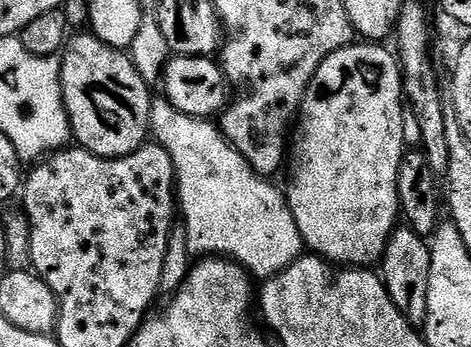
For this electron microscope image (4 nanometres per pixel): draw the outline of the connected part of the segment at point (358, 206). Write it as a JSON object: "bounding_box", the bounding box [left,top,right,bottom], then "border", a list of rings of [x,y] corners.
{"bounding_box":[286,43,406,267],"border":[[[353,43],[346,46],[345,49],[334,51],[320,64],[310,87],[304,92],[298,120],[295,122],[294,132],[290,137],[290,148],[286,153],[286,174],[288,173],[286,196],[290,211],[294,215],[294,223],[298,223],[298,231],[302,235],[305,246],[313,254],[323,257],[325,261],[332,262],[336,267],[375,266],[375,261],[377,264],[383,258],[386,243],[392,237],[392,231],[397,228],[398,218],[401,216],[400,200],[398,199],[398,167],[406,152],[406,146],[404,146],[406,105],[402,100],[404,91],[397,54],[391,48],[388,50],[383,49],[384,47],[380,43]]]}

